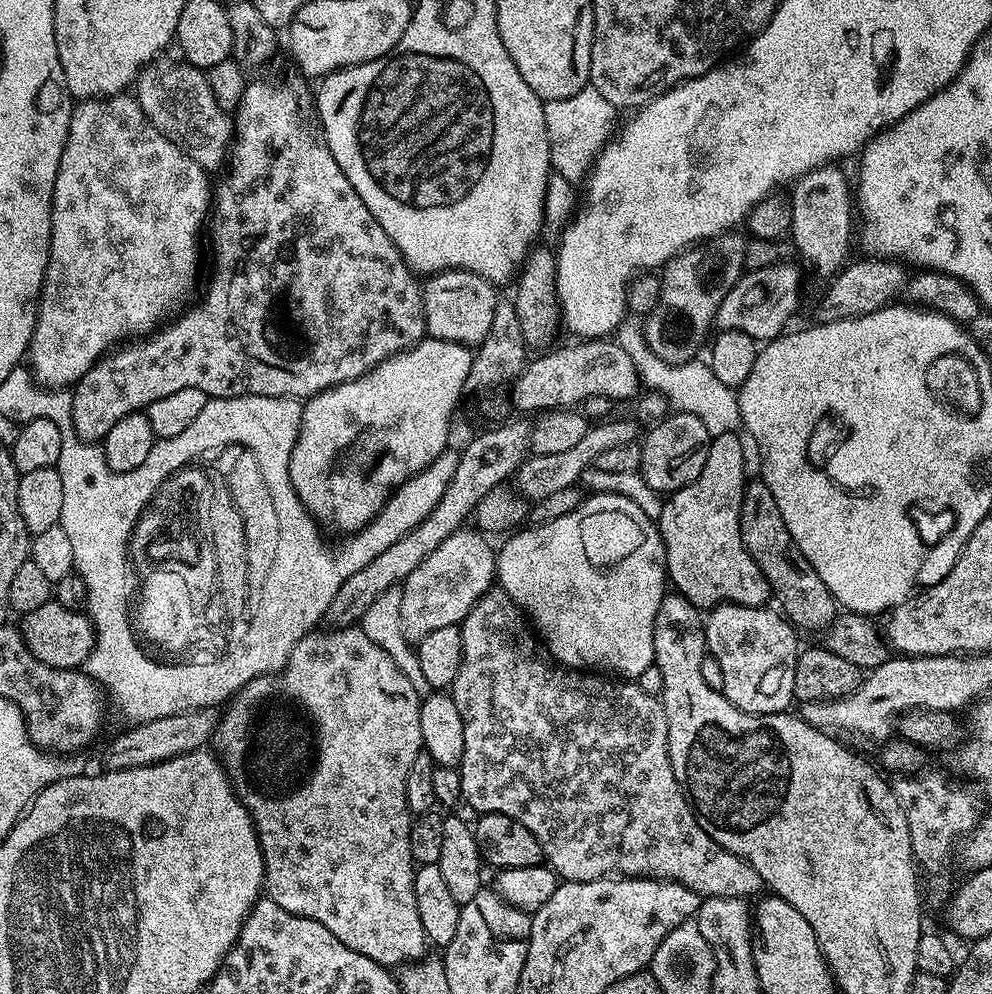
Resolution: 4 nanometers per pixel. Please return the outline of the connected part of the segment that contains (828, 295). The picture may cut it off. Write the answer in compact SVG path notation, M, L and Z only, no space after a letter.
M883 258L864 259L868 260L860 260L857 264L849 263L840 269L833 279L837 280L825 290L824 297L816 304L815 323L829 324L874 314L878 310L889 307L895 301L892 299L903 293L906 279L906 268L903 263Z

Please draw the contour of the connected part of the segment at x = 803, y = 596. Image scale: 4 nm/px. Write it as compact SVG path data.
M749 479L744 485L740 529L750 558L758 562L758 570L762 570L771 595L789 624L800 630L816 632L819 628L826 630L836 621L836 599L830 594L826 582L818 578L818 570L814 570L802 550L798 550L794 538L790 538L790 530L786 530L786 522L782 522L782 513L778 511L778 502L774 502L774 494L770 494L770 486L766 486L763 479Z

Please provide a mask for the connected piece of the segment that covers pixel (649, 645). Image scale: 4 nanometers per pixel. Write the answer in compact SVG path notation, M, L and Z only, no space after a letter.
M598 492L589 495L570 514L562 518L554 518L545 524L524 526L513 531L507 537L504 545L499 545L496 554L496 580L499 587L513 602L520 607L520 611L530 621L531 627L538 633L539 639L548 649L557 665L577 670L587 670L592 674L611 674L616 678L623 678L632 682L642 674L647 667L654 664L654 618L658 618L658 606L666 595L666 569L664 567L664 543L660 537L657 521L642 514L642 509L636 506L628 497L616 493Z

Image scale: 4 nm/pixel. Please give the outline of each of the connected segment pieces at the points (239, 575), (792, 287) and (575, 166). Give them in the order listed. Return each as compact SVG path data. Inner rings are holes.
M291 396L210 398L206 402L206 406L202 406L198 418L194 418L194 422L190 422L190 426L186 426L186 430L182 430L182 434L165 440L157 439L150 454L146 454L146 462L142 462L142 466L138 466L138 470L130 470L129 472L110 470L104 456L92 456L92 452L97 447L92 442L85 442L80 448L68 448L68 456L60 456L58 467L60 472L68 472L68 478L62 478L62 514L59 525L62 530L66 530L66 535L70 538L70 547L74 550L74 562L76 563L74 571L80 575L82 582L86 582L86 590L88 591L86 615L92 621L92 629L96 631L96 641L92 647L92 653L88 655L86 671L105 693L108 691L112 695L113 702L129 716L129 721L139 722L154 718L166 718L179 712L190 712L198 708L216 708L230 700L246 682L263 676L266 672L279 671L290 658L296 643L313 631L319 625L316 624L319 620L325 619L330 602L334 602L334 594L338 594L338 586L342 586L342 582L346 582L346 578L350 578L350 574L358 574L358 570L370 566L370 562L374 562L374 558L378 558L378 554L382 554L384 550L394 546L394 542L398 542L400 538L414 531L436 509L432 504L392 504L388 500L384 503L383 510L376 515L375 520L371 520L365 528L361 528L351 538L345 539L348 541L341 546L340 553L337 554L335 560L328 553L323 540L320 538L321 529L302 506L302 502L290 482L290 454L294 450L296 439L300 433L300 419L303 413L301 401ZM220 440L244 440L244 445L248 448L250 456L256 459L255 471L268 476L266 498L276 500L276 516L280 516L280 548L276 548L276 564L272 564L272 576L268 576L268 584L264 584L264 596L260 596L260 608L256 608L256 620L244 620L244 612L240 612L240 608L244 608L244 549L247 544L244 537L243 520L239 516L234 502L231 501L229 504L216 504L215 502L213 504L172 504L172 500L176 500L176 492L180 492L180 488L176 488L176 484L184 484L184 480L192 480L192 476L188 476L188 474L180 474L180 476L167 481L166 483L172 484L172 488L164 488L160 485L160 476L164 476L164 472L168 472L168 468L176 468L176 464L188 460L188 456L192 456L192 452L200 452L200 448L208 449L208 444L220 444ZM237 641L240 644L236 648L236 652L232 652L232 656L228 656L227 659L221 660L220 664L216 664L216 652L220 652L220 648L224 648L224 644L234 644ZM196 648L204 648L204 660L196 660L196 656L200 656L200 652L196 652Z
M779 262L766 268L745 271L732 287L730 294L722 298L722 306L716 315L721 329L733 328L753 336L757 342L776 339L785 331L788 319L800 304L800 272L792 262Z
M590 86L570 98L545 100L544 117L551 171L573 182L583 181L591 173L596 157L604 151L605 144L613 135L612 123L616 116L617 108L606 102L606 98L602 98L602 94Z

